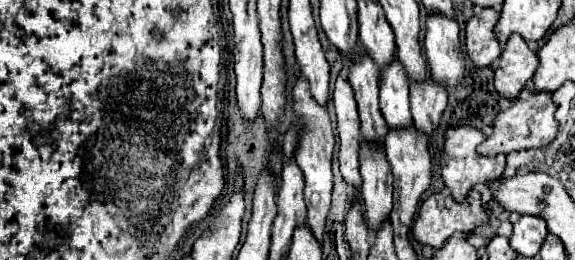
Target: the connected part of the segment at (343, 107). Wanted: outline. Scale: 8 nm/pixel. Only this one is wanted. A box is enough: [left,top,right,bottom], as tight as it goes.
[332,77,362,189]

